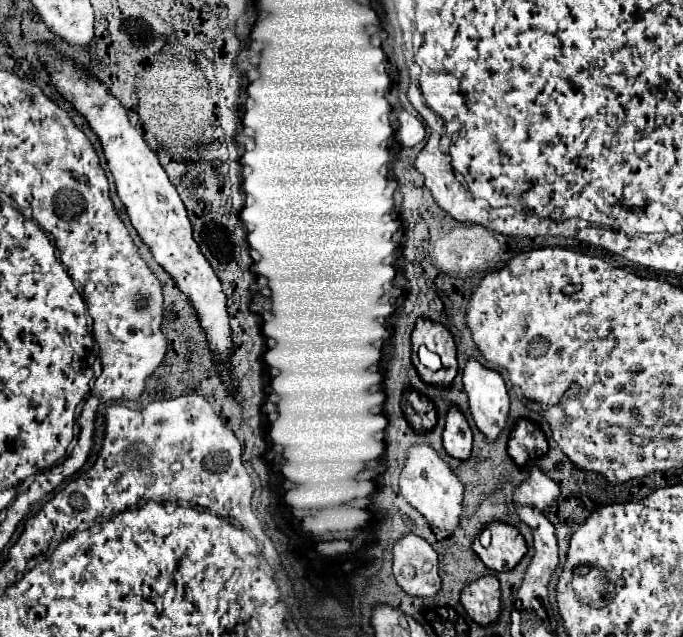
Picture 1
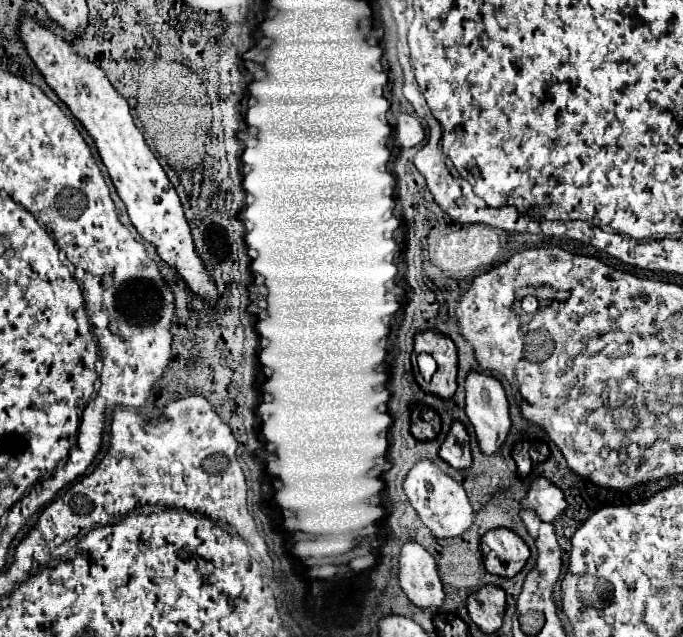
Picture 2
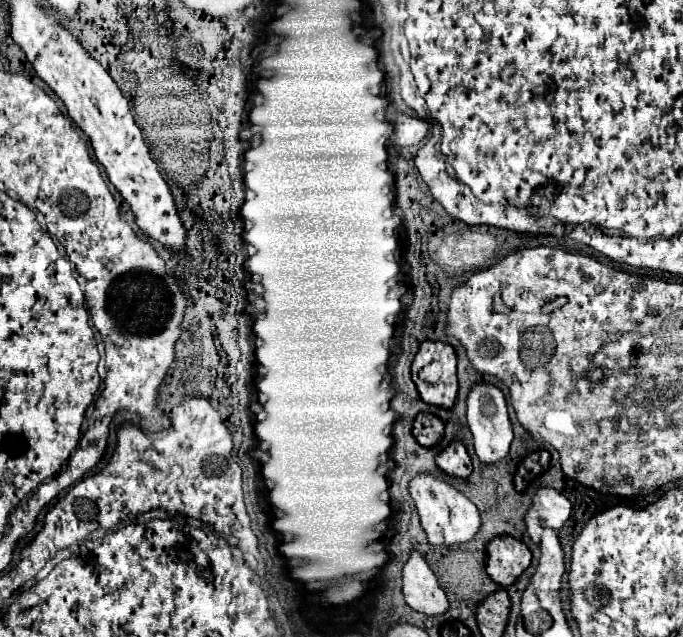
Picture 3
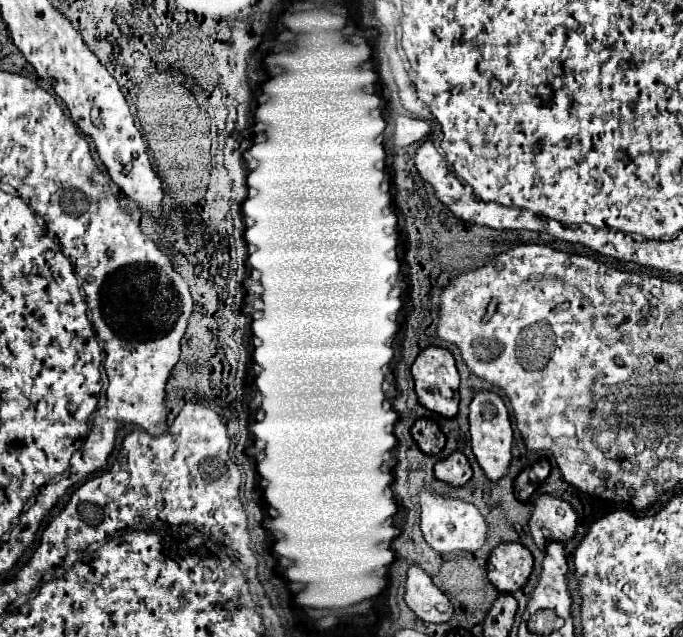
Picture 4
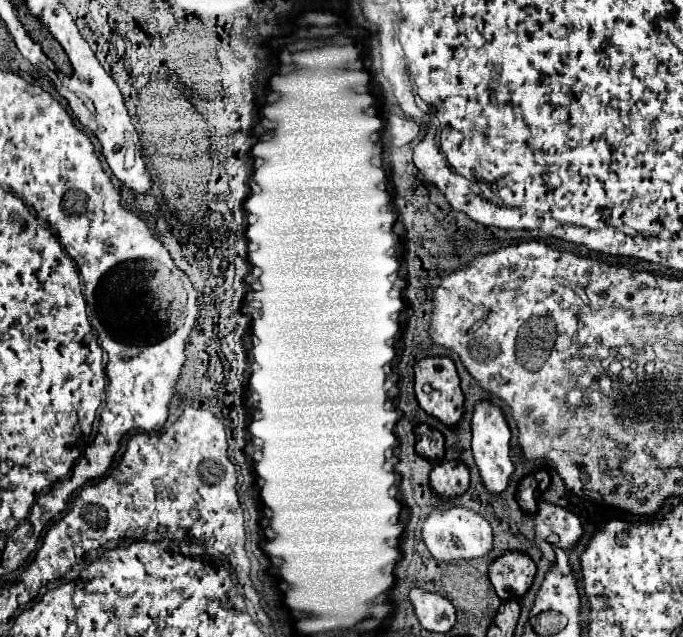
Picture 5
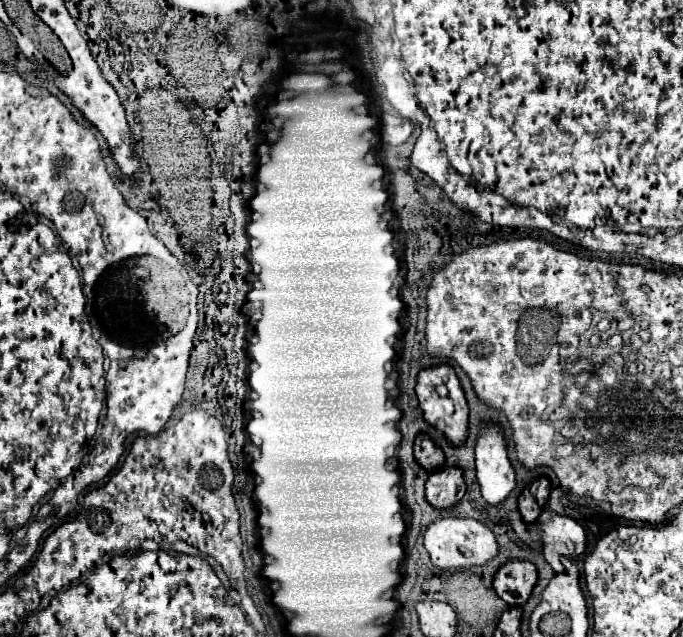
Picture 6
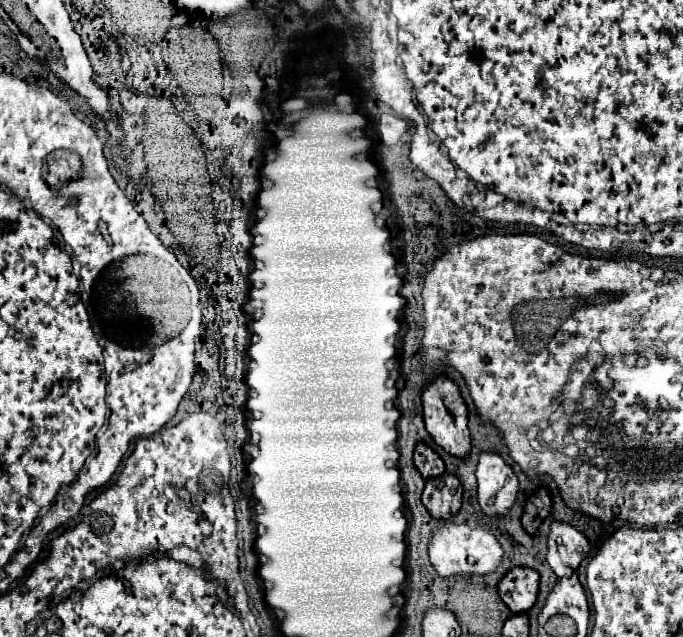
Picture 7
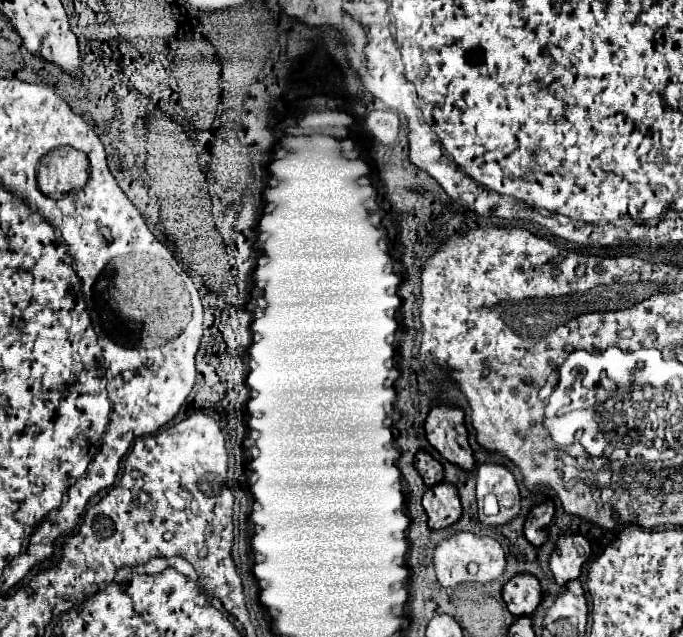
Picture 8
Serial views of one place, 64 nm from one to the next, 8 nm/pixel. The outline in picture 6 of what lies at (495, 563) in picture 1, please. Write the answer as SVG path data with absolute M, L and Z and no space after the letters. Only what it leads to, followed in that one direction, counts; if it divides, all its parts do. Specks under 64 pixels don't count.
M508 560L494 574L496 594L510 606L522 606L538 580L536 566L528 560Z

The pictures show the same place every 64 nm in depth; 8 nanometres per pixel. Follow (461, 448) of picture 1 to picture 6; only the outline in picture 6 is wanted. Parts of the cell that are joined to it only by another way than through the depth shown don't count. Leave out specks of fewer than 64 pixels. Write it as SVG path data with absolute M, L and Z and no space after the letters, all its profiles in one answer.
M444 466L428 476L426 500L436 508L454 506L466 492L464 470L458 466Z

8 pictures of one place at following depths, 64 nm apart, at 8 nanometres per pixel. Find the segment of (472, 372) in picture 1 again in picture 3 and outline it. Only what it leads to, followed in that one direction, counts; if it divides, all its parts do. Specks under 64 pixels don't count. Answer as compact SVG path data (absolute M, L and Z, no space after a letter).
M488 382L472 384L472 388L468 392L466 416L468 416L470 432L474 436L474 450L476 450L478 458L484 464L492 464L492 462L498 462L500 458L504 458L508 454L508 448L512 442L512 424L508 418L508 406L506 406L506 398L504 398L502 390Z

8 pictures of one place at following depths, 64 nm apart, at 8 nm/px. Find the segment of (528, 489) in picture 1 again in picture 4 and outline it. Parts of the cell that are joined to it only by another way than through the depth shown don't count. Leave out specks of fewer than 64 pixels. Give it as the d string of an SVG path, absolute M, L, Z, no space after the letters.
M540 494L536 498L534 506L536 506L536 514L540 516L544 528L550 530L554 540L564 542L570 536L574 536L576 512L568 502L564 502L562 498L556 498L552 494Z

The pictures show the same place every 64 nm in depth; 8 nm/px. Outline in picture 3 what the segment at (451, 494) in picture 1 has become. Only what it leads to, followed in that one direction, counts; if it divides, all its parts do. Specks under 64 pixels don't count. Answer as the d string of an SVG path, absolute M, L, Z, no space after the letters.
M420 472L416 474L410 484L408 484L408 492L416 504L418 516L420 516L420 524L428 534L428 540L436 546L440 544L462 544L474 538L474 534L480 528L480 514L478 508L452 484L448 484L442 478L436 478L430 472Z

